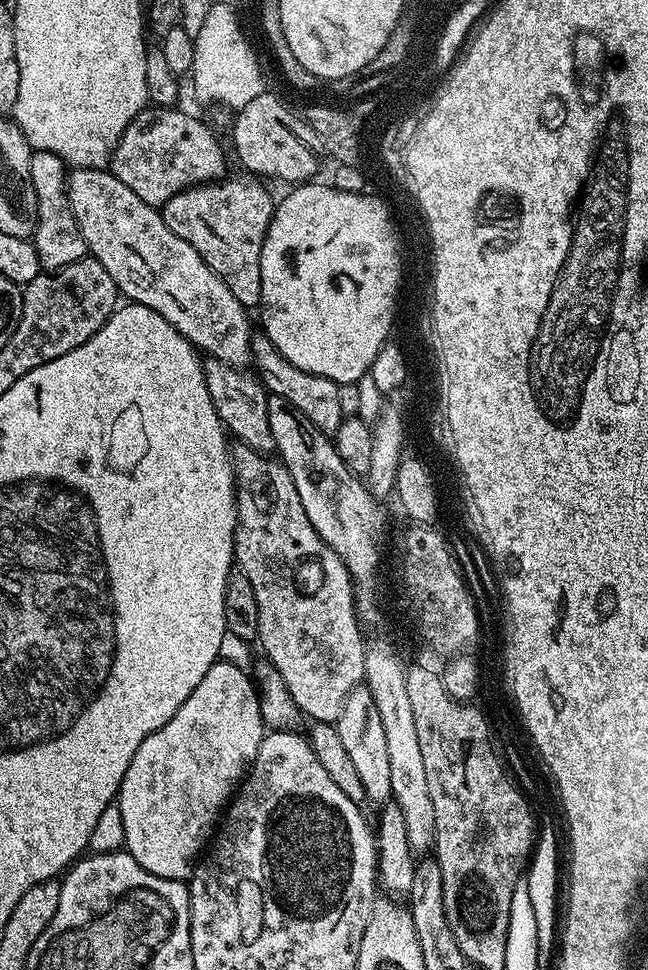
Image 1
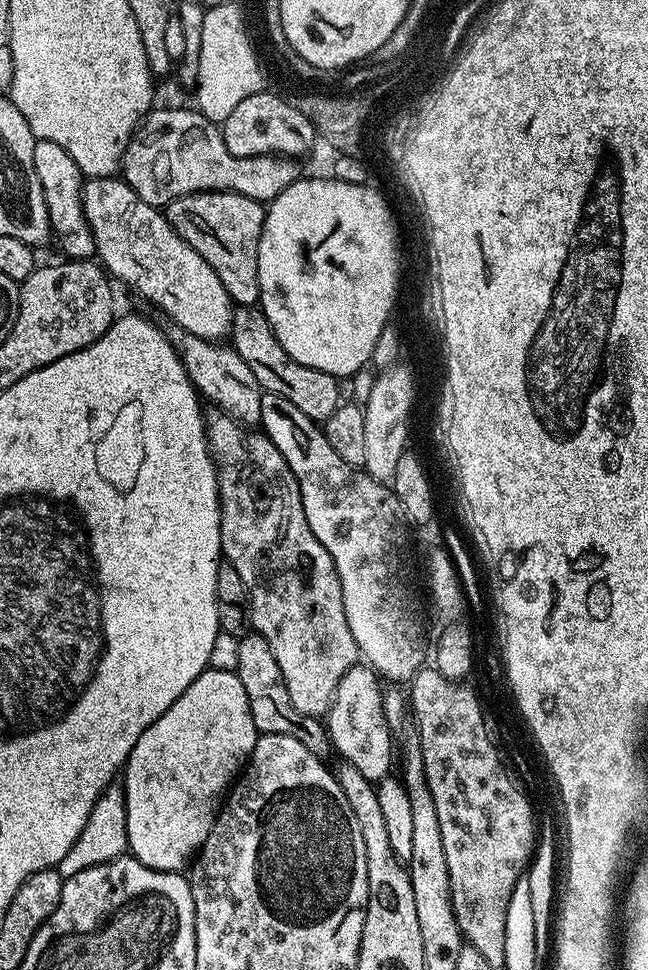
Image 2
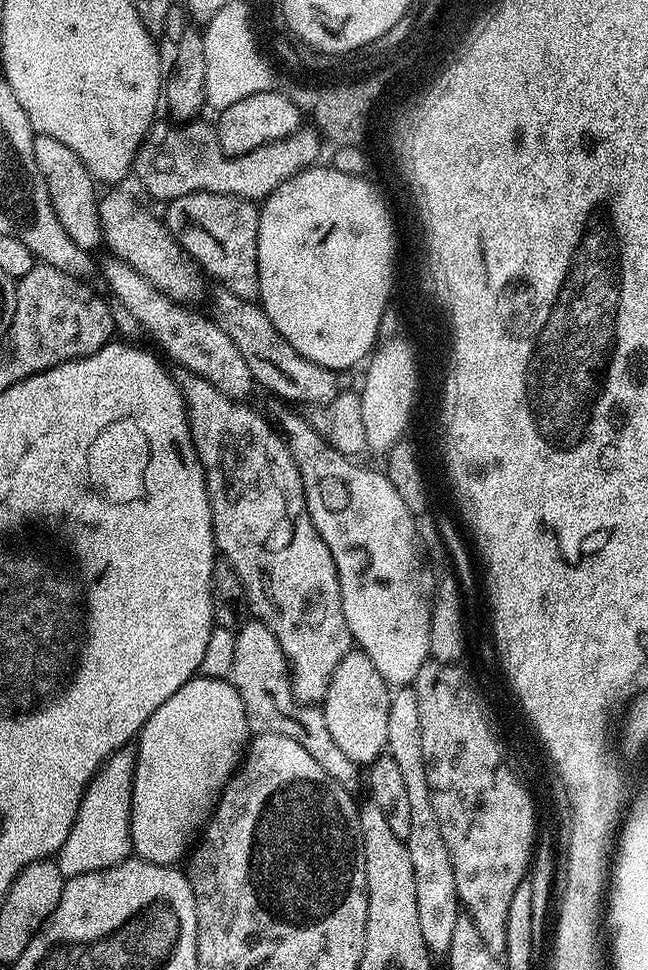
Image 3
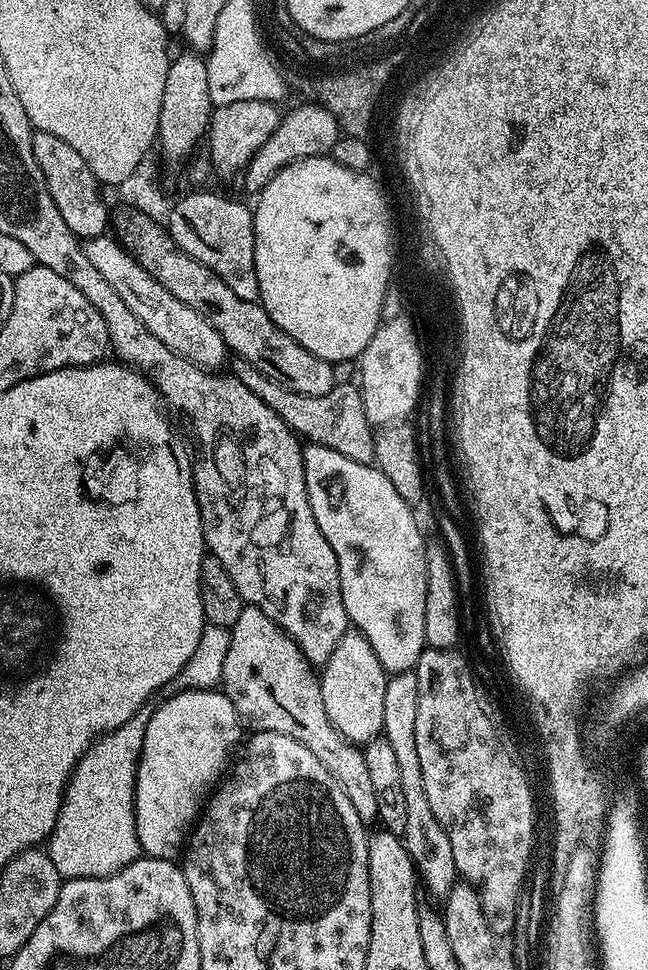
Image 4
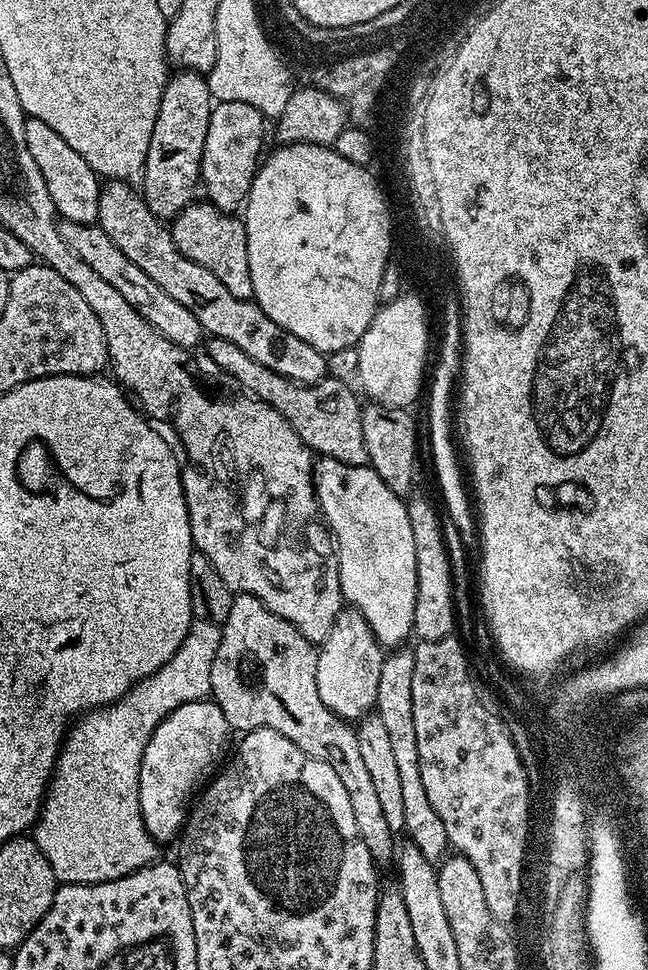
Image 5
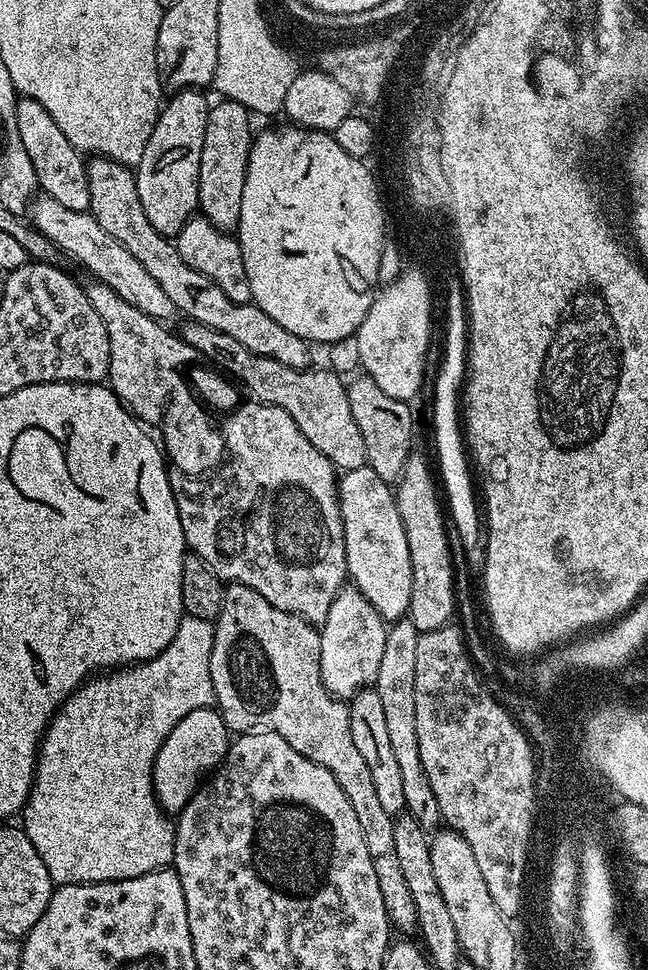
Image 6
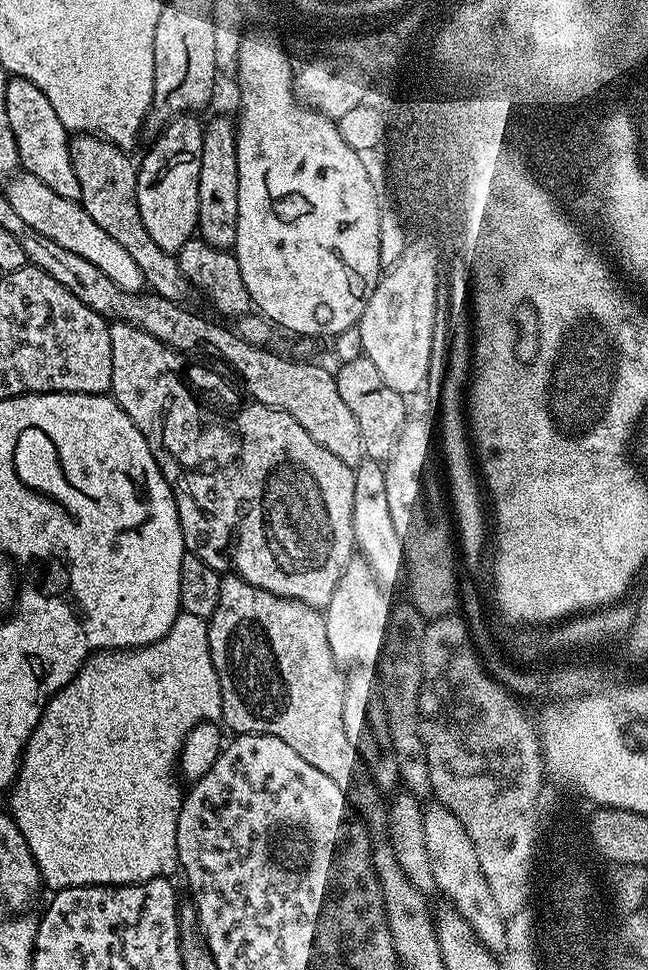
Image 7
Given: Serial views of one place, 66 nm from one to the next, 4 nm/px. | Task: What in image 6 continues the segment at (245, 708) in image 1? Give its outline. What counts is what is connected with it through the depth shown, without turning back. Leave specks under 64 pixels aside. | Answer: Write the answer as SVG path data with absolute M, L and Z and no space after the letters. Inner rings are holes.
M215 707L194 710L174 726L156 755L152 767L152 785L160 807L168 814L179 814L202 783L202 778L215 773L228 755L230 733L224 717Z

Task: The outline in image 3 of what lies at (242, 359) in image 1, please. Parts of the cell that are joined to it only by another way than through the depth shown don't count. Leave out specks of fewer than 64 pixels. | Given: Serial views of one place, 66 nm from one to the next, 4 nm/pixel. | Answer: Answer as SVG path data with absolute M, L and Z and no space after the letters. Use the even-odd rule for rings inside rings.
M108 192L99 197L100 234L113 257L138 270L162 294L185 306L195 305L205 277L201 269L185 254L182 246L168 232L168 225L159 215L147 212L128 192Z

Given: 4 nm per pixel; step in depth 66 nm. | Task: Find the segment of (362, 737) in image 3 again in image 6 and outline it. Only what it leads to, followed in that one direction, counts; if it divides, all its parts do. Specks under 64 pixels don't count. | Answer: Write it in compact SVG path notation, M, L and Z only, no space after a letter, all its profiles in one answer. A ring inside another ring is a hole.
M345 586L331 603L321 624L320 673L326 690L337 700L351 701L357 692L375 685L389 625L355 586Z

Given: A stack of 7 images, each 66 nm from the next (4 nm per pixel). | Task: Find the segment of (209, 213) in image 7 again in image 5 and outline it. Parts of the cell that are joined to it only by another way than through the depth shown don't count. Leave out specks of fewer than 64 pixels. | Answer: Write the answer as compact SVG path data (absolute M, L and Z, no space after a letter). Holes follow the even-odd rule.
M216 102L212 105L212 113L210 114L210 126L206 130L206 146L202 146L202 158L200 159L200 184L202 185L202 192L206 195L207 203L213 204L218 210L223 212L230 212L233 214L239 213L243 209L244 201L248 198L248 191L252 185L252 178L256 174L256 169L258 167L258 161L261 159L262 151L260 152L260 147L263 146L264 140L260 137L260 131L263 130L264 124L266 124L266 117L255 109L254 106L245 104L245 102Z

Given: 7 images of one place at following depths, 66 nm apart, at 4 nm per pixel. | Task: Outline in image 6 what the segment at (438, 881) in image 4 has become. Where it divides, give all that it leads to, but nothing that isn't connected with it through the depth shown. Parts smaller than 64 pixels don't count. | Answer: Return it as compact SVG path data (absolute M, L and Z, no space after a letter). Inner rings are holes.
M407 618L389 625L386 650L382 652L374 691L378 694L378 702L382 702L390 746L402 773L407 815L413 816L425 830L436 830L442 824L438 798L434 798L434 790L430 790L430 778L426 778L426 770L422 770L422 754L418 754L418 725L414 719L415 647L418 636L415 624Z

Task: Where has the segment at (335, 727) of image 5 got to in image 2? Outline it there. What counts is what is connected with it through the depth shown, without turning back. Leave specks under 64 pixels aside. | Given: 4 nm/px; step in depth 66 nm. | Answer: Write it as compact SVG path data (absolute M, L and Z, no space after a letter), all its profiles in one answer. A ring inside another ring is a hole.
M249 634L239 637L239 642L238 666L234 671L242 686L246 686L246 694L250 698L250 714L254 714L257 733L286 734L290 738L298 738L306 750L323 757L324 751L330 748L328 729L317 717L303 716L294 710L294 702L290 702L290 694L286 694L282 670L278 670L278 662L274 662L274 654L270 654L266 638Z

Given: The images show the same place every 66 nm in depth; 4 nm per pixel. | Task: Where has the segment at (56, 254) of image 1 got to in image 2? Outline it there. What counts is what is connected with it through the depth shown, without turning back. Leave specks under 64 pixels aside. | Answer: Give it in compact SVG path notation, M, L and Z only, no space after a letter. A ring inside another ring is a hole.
M37 140L34 146L34 170L38 173L38 182L42 182L42 194L46 198L48 227L51 235L56 236L56 244L65 252L68 260L91 260L96 256L94 234L86 222L82 206L82 190L85 177L78 170L78 162L57 146L54 142Z

